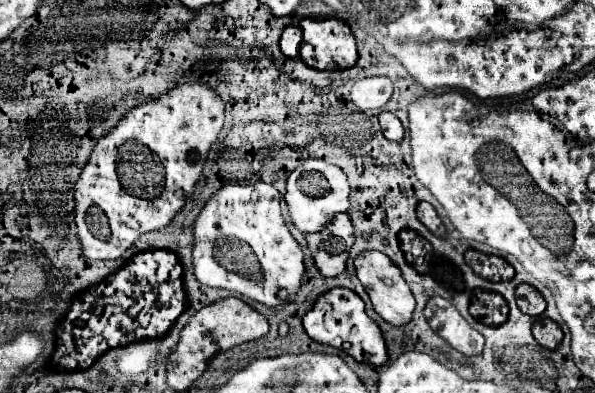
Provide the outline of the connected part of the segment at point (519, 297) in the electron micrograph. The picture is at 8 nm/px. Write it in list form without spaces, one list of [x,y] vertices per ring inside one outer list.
[[[524,283],[516,287],[516,303],[518,303],[518,309],[530,317],[538,317],[546,309],[546,301],[538,293],[538,289]]]

